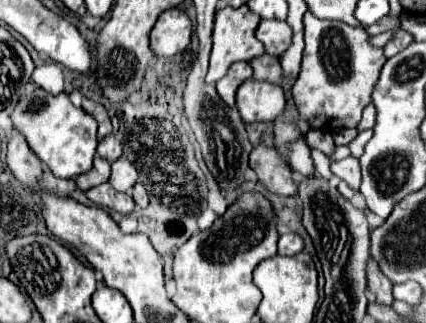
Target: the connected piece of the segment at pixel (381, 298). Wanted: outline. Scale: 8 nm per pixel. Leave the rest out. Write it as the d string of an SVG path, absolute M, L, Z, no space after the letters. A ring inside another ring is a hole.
M369 259L369 263L367 263L367 285L377 295L379 303L391 305L391 301L393 301L393 295L391 295L393 283L381 273L379 265L375 265L373 259Z

